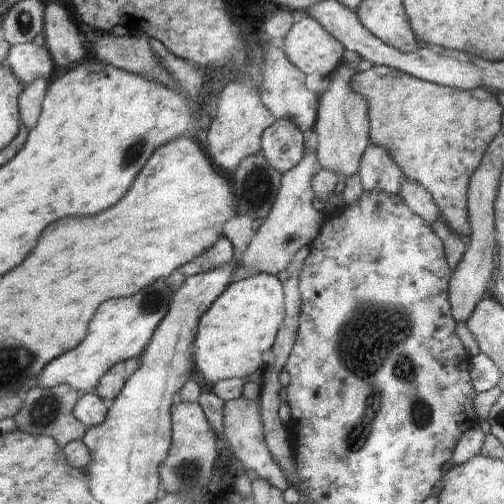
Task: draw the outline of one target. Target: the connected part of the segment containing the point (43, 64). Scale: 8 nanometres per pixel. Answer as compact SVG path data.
M36 42L13 45L5 63L7 67L14 68L14 72L25 86L30 86L41 78L52 76L56 68L49 47L40 46Z

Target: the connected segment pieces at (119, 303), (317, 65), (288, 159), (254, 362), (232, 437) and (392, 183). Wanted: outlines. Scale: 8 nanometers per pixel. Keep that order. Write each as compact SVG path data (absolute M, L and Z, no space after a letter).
M162 279L134 296L107 300L90 322L86 340L78 348L53 360L45 372L38 376L38 386L56 388L62 384L70 384L72 388L77 388L78 392L86 390L92 393L105 378L105 374L117 364L141 358L145 354L158 328L170 313L174 294L176 294L174 288L166 282L166 279Z
M310 16L293 23L280 44L288 60L305 75L311 72L332 75L344 52L342 43Z
M288 118L278 119L274 128L266 132L266 140L261 140L261 151L281 174L292 171L305 156L302 130Z
M256 273L230 284L202 319L197 336L197 367L211 385L250 376L260 368L262 354L272 348L283 320L284 292L276 275Z
M242 397L225 402L225 436L230 441L235 456L243 463L246 471L253 473L257 478L268 481L268 484L276 486L278 490L284 491L288 488L288 480L282 474L280 466L276 466L276 462L270 458L269 448L266 448L266 444L264 444L265 428L262 428L263 422L260 420L260 397L254 400Z
M373 143L366 148L357 173L366 192L382 190L389 194L398 194L404 178L402 170L390 154L382 146L374 146Z

